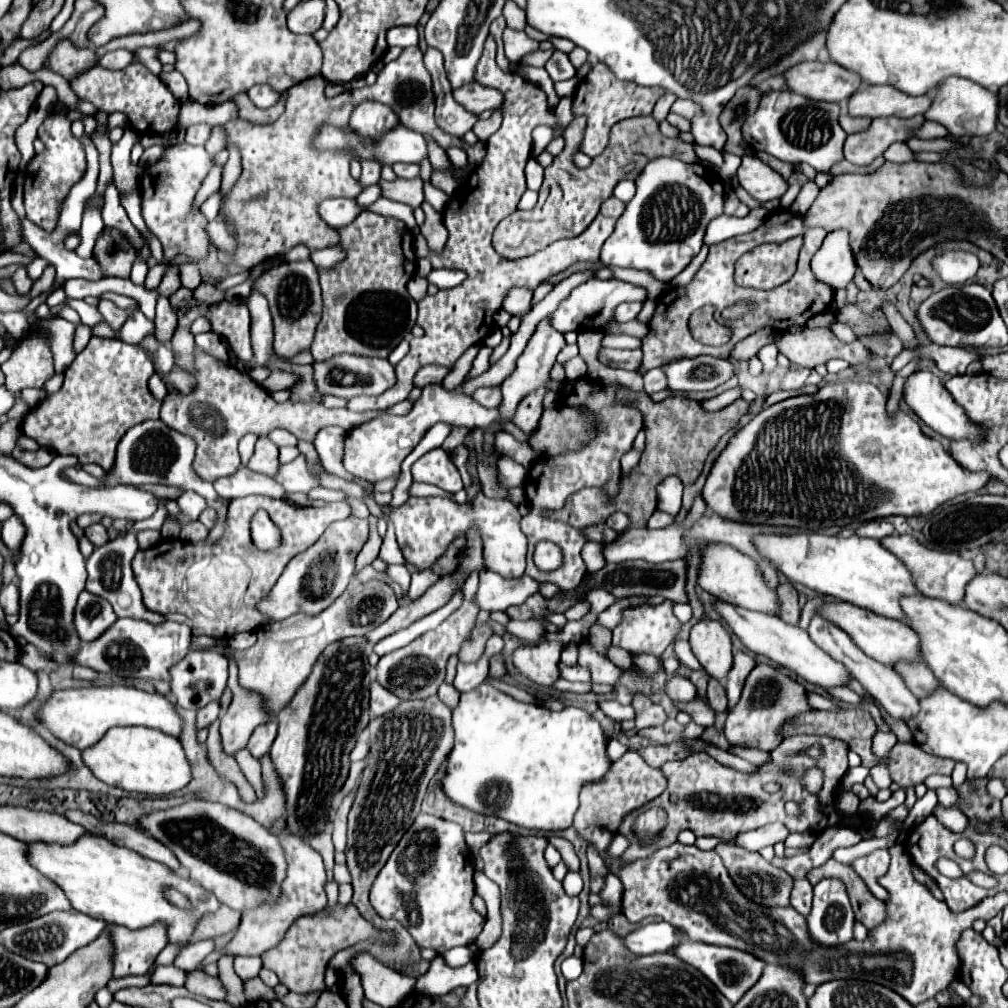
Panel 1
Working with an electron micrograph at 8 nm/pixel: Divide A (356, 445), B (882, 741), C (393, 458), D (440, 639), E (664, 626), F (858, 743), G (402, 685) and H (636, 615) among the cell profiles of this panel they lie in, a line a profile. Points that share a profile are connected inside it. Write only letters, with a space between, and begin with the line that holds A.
A C
B
D G
E H
F

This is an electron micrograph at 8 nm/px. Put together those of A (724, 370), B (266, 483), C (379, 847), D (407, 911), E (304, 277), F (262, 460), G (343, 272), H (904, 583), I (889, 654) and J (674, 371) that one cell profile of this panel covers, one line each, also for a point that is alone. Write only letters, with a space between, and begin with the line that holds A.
A J
B
C
D
E
F
G
H
I

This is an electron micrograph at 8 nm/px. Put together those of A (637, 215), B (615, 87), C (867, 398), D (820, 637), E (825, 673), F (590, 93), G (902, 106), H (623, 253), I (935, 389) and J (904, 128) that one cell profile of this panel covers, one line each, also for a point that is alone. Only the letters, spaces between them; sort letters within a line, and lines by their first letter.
A H
B F
C
D
E
G
I
J

